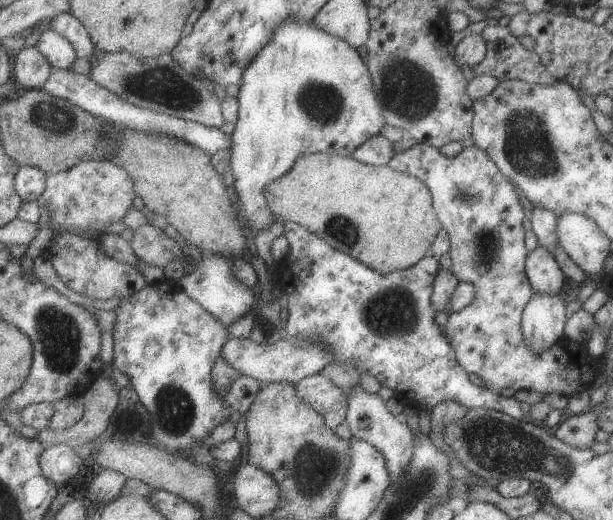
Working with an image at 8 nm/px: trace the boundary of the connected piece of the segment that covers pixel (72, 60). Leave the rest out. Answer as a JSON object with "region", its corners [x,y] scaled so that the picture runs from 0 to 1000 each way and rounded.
{"region":[[[86,56],[73,62],[59,88],[78,108],[90,133],[117,133],[127,119],[129,100],[124,98],[124,88],[104,65]]]}

